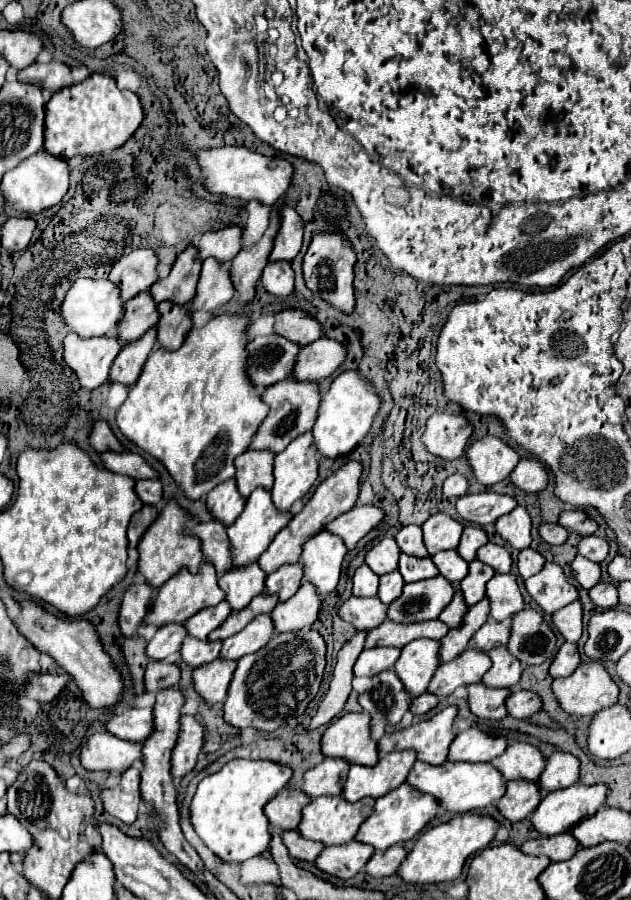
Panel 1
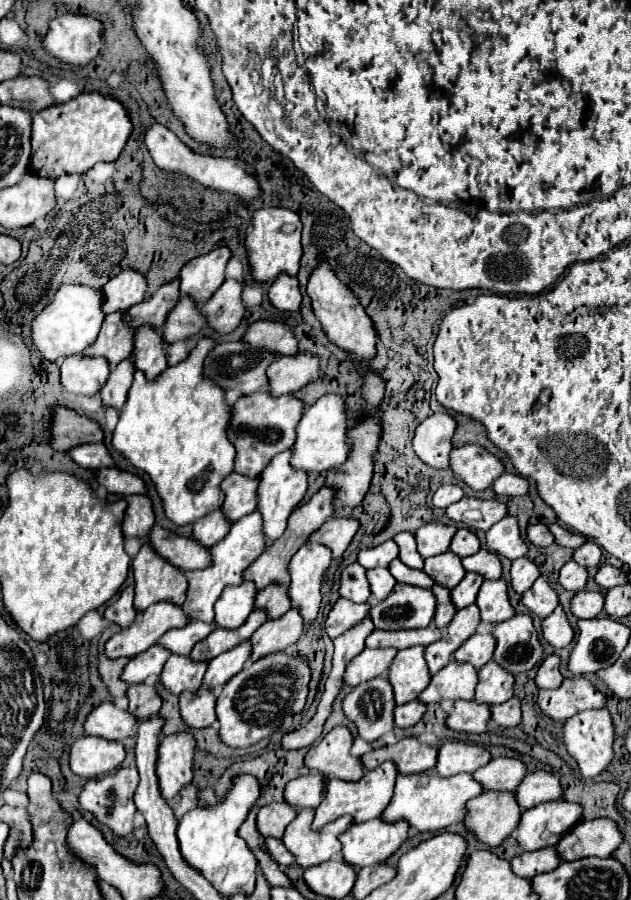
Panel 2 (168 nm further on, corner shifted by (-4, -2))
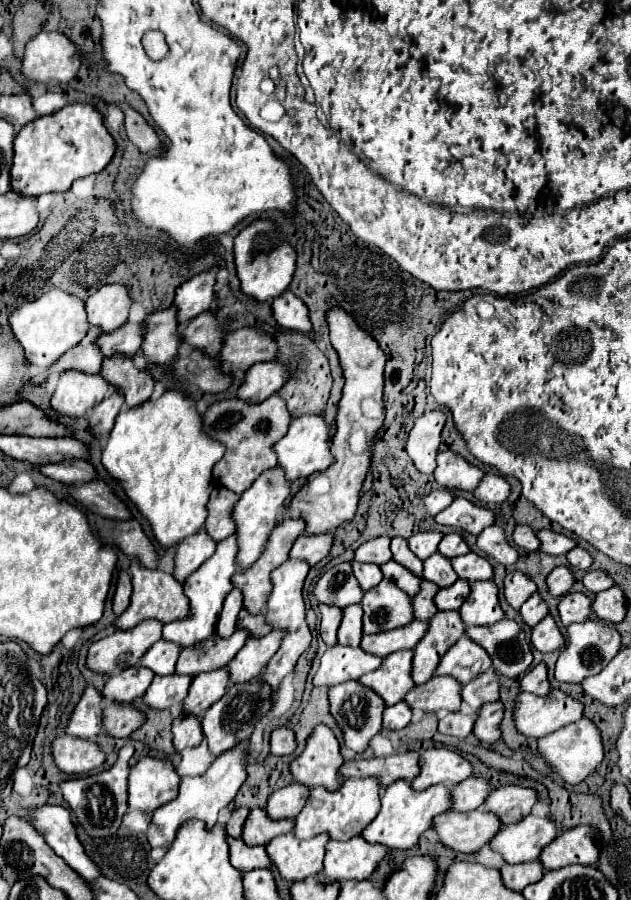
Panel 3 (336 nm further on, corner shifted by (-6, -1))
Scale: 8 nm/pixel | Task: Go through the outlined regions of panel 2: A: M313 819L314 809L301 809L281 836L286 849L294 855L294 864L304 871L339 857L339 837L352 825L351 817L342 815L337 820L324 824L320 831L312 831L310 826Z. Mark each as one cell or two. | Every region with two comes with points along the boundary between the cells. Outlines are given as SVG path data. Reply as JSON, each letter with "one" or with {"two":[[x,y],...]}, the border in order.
{"A":"one"}

